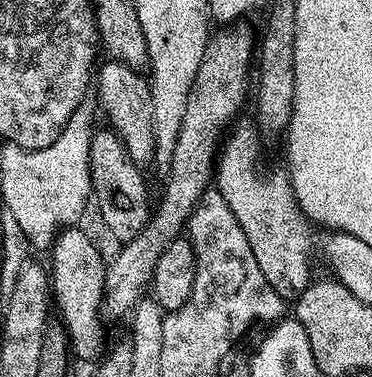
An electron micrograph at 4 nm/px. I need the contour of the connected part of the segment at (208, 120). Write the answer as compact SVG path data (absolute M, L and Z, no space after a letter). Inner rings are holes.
M229 24L210 37L207 48L203 52L203 64L199 64L199 72L195 76L195 84L187 96L187 112L183 112L183 124L179 128L179 140L175 140L175 152L171 158L171 164L167 171L169 183L165 186L165 196L161 204L156 205L155 213L150 217L148 225L135 236L135 240L124 243L120 247L121 251L114 256L105 267L105 291L101 297L102 319L121 318L128 315L135 308L147 290L147 285L152 283L155 264L159 256L163 256L163 248L171 244L186 229L191 212L195 204L210 189L215 178L215 159L219 153L219 147L223 142L223 135L227 127L238 117L241 105L245 102L245 89L251 86L251 66L255 58L255 34L252 34L245 24Z

